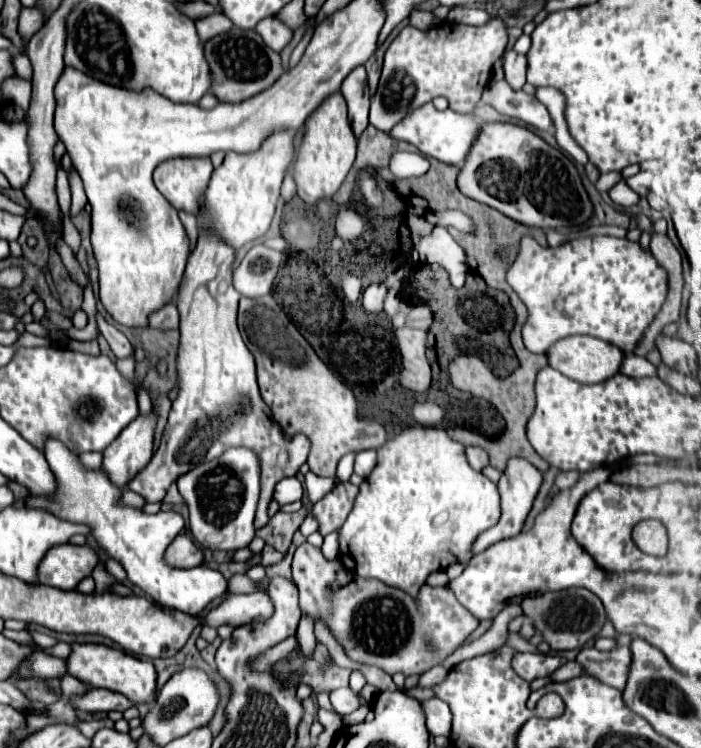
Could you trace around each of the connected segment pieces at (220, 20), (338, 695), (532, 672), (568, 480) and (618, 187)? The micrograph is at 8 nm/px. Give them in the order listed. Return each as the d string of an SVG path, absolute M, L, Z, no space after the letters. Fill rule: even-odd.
M216 13L216 15L210 15L210 17L198 19L196 29L198 29L200 39L208 41L208 39L220 35L220 33L228 33L228 29L232 29L232 21L226 15Z
M336 689L336 691L332 691L330 693L330 703L332 703L334 711L340 713L340 715L348 715L354 709L360 707L356 695L352 693L352 689Z
M518 653L512 661L514 671L526 681L534 681L538 677L552 675L564 659L560 655L544 655L544 653Z
M560 471L558 477L556 477L556 485L558 485L558 489L560 489L560 491L566 491L566 489L574 487L574 485L578 483L580 475L582 475L580 471Z
M622 179L620 183L616 183L612 189L610 189L610 199L618 205L624 205L624 207L630 207L630 205L636 205L638 203L638 195L626 185L626 181Z

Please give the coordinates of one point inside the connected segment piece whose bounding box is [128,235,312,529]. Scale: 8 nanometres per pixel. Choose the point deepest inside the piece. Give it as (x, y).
(218, 406)

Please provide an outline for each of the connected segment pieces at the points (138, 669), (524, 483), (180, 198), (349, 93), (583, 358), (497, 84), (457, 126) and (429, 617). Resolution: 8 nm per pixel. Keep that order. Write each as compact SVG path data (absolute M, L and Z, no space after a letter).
M72 645L72 655L68 657L68 673L76 679L80 679L82 683L90 685L90 687L104 687L116 693L122 693L124 697L128 697L134 705L146 705L146 703L154 703L156 701L156 669L150 661L132 657L120 649L112 649L106 645Z
M510 459L502 477L504 477L504 481L498 483L498 491L500 491L500 499L502 499L502 517L494 527L490 527L488 531L484 531L478 537L478 541L474 543L474 553L488 549L490 545L494 545L502 539L516 537L522 531L524 521L526 521L526 517L534 505L534 499L540 491L540 485L542 485L542 473L534 465L530 465L526 459Z
M208 157L170 159L156 167L154 185L176 211L198 213L212 171Z
M356 67L344 79L340 93L344 95L346 105L348 105L348 117L352 123L352 131L356 137L360 137L360 133L364 133L364 127L368 127L368 109L370 109L370 95L368 95L364 67Z
M588 335L564 337L564 339L556 341L548 349L546 355L548 355L550 367L558 369L566 377L572 377L574 381L580 381L580 383L602 383L602 381L610 379L612 375L616 375L620 371L620 363L624 361L624 353L616 345L596 339L596 337L588 337Z
M504 79L502 81L490 81L488 87L484 89L482 101L492 105L502 115L518 119L518 121L522 121L534 129L550 131L554 125L548 109L540 101L536 101L536 97L532 97L524 91L510 89L510 85Z
M426 103L424 109L416 109L416 111L412 111L412 115L408 115L404 121L400 121L396 125L396 129L390 131L390 135L398 141L408 141L408 143L416 145L428 157L434 157L448 165L462 167L464 161L468 159L468 149L472 149L472 141L476 141L476 137L480 135L478 129L482 125L484 125L484 121L476 115L456 113L452 109L438 111L432 103Z
M302 543L296 549L292 579L300 591L302 615L310 615L314 621L320 617L352 661L374 665L388 675L422 675L458 649L480 623L456 601L448 585L422 585L416 599L408 597L402 589L362 577L356 577L346 587L332 589L330 585L336 581L336 561L324 559L320 549L310 543Z

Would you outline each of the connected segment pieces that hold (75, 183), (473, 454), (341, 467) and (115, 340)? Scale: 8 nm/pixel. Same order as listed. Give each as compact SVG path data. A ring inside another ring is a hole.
M74 167L68 171L68 181L70 181L72 201L72 205L70 205L70 215L78 215L88 201L86 201L86 193L84 193L84 189L82 189L82 179L80 179L80 175L76 173Z
M468 447L466 457L468 457L468 463L472 463L472 469L476 471L482 471L490 463L488 453L482 447Z
M344 455L342 459L340 459L340 463L338 463L338 471L336 471L336 477L340 479L340 481L348 481L350 479L350 475L352 475L352 465L354 465L354 455Z
M96 313L96 321L98 321L98 329L100 333L106 337L106 341L110 343L114 355L120 359L120 357L128 357L132 353L132 345L130 341L126 339L126 335L122 331L118 331L112 323L108 323L100 313Z

